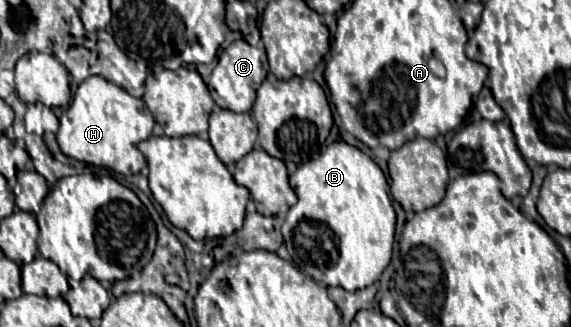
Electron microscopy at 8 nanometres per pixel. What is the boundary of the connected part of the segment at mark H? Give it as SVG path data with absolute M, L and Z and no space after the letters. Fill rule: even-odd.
M90 76L78 86L70 108L62 114L56 138L60 150L68 158L130 176L138 174L146 166L146 158L138 150L138 142L152 134L155 123L140 98L130 96L124 88L108 82L102 76Z

